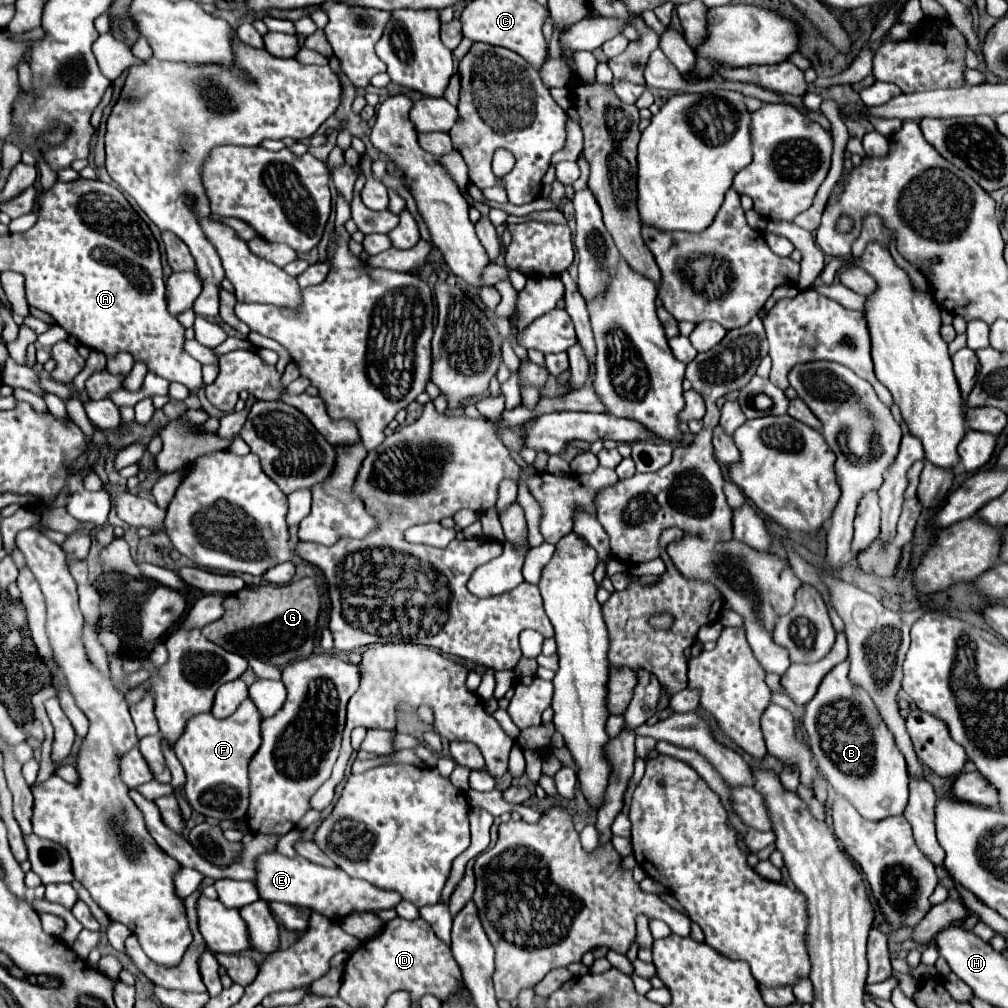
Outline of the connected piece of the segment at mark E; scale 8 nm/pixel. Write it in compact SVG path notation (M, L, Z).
M264 853L256 859L256 887L260 893L260 899L264 901L282 901L290 905L310 907L318 911L320 915L340 921L340 917L346 917L354 911L380 911L380 909L394 909L402 897L394 891L382 891L374 885L368 885L366 881L348 877L342 869L324 869L322 865L316 865L304 857L288 859L280 853Z

